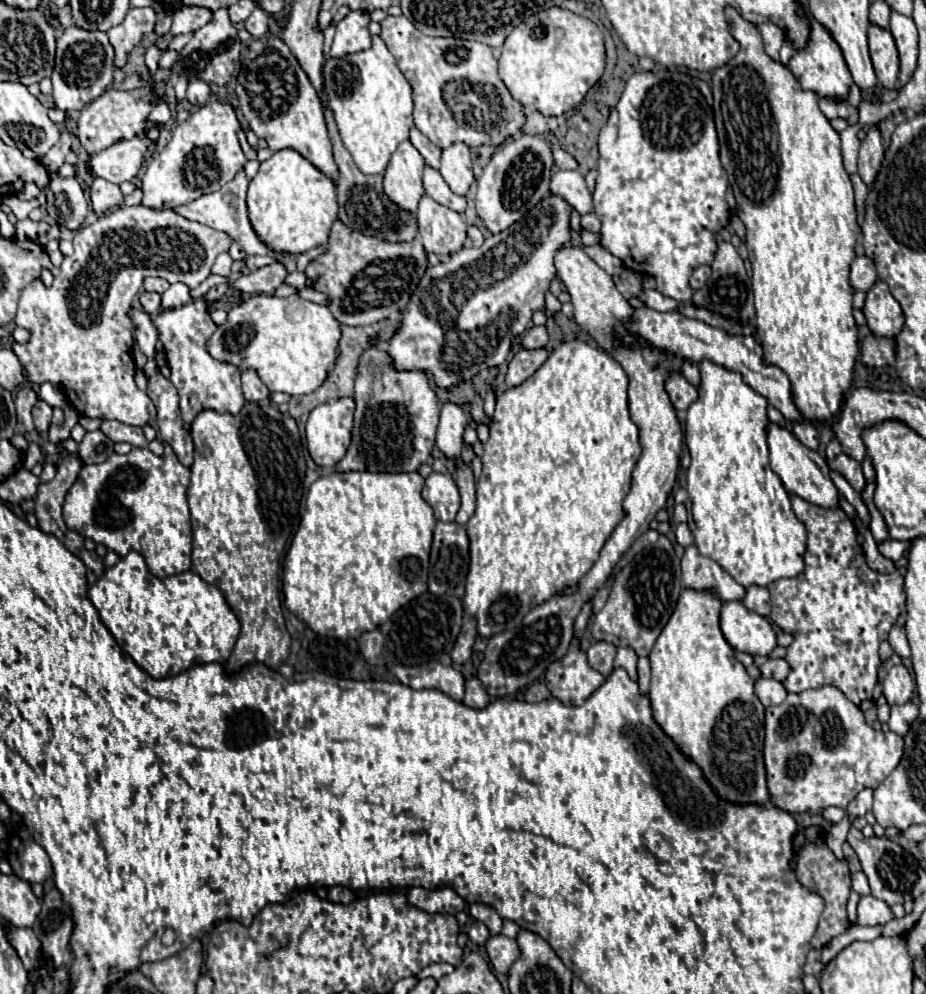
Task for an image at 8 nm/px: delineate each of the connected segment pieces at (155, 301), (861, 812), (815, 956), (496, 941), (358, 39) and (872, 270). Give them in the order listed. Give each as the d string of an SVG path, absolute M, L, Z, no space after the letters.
M144 291L142 295L140 295L140 303L142 303L142 309L146 311L146 313L158 313L160 311L160 295L158 293L148 293L148 291Z
M866 787L864 791L860 791L856 795L856 799L848 805L846 811L848 811L850 819L856 819L856 817L864 817L870 809L872 809L872 789Z
M812 949L806 957L806 963L804 963L804 973L812 973L812 975L820 975L824 969L822 961L820 961L820 951L818 949Z
M494 935L486 941L486 953L496 973L508 973L512 963L520 957L520 949L516 939L508 939L506 935Z
M350 11L336 25L330 57L344 57L344 55L368 49L370 47L368 23L370 23L370 15L366 11Z
M856 257L850 269L850 285L858 291L868 291L878 281L876 267L868 257Z

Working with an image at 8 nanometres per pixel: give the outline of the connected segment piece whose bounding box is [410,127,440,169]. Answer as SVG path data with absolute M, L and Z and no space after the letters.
M416 127L410 129L410 141L420 151L420 155L424 157L428 167L432 167L432 169L440 167L440 149L426 135L422 135Z

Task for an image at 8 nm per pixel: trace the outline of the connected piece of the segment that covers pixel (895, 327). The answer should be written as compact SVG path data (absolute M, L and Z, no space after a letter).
M878 281L868 291L862 311L868 319L870 331L876 337L894 339L904 327L904 313L900 309L900 303L892 297L892 293L884 281Z

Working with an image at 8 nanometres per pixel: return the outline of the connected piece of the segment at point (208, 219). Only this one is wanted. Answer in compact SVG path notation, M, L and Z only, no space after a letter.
M240 169L232 181L228 181L224 187L220 187L220 191L214 191L210 195L202 195L200 199L196 199L188 205L176 207L174 211L180 213L182 217L190 219L190 221L196 221L196 223L202 223L202 225L208 225L212 229L228 233L238 245L242 245L242 249L248 255L274 255L274 257L280 257L280 253L274 253L272 249L268 249L258 239L258 235L254 233L254 229L250 225L250 219L248 219L248 209L246 209L246 189L248 189L248 179L246 179L244 171Z

